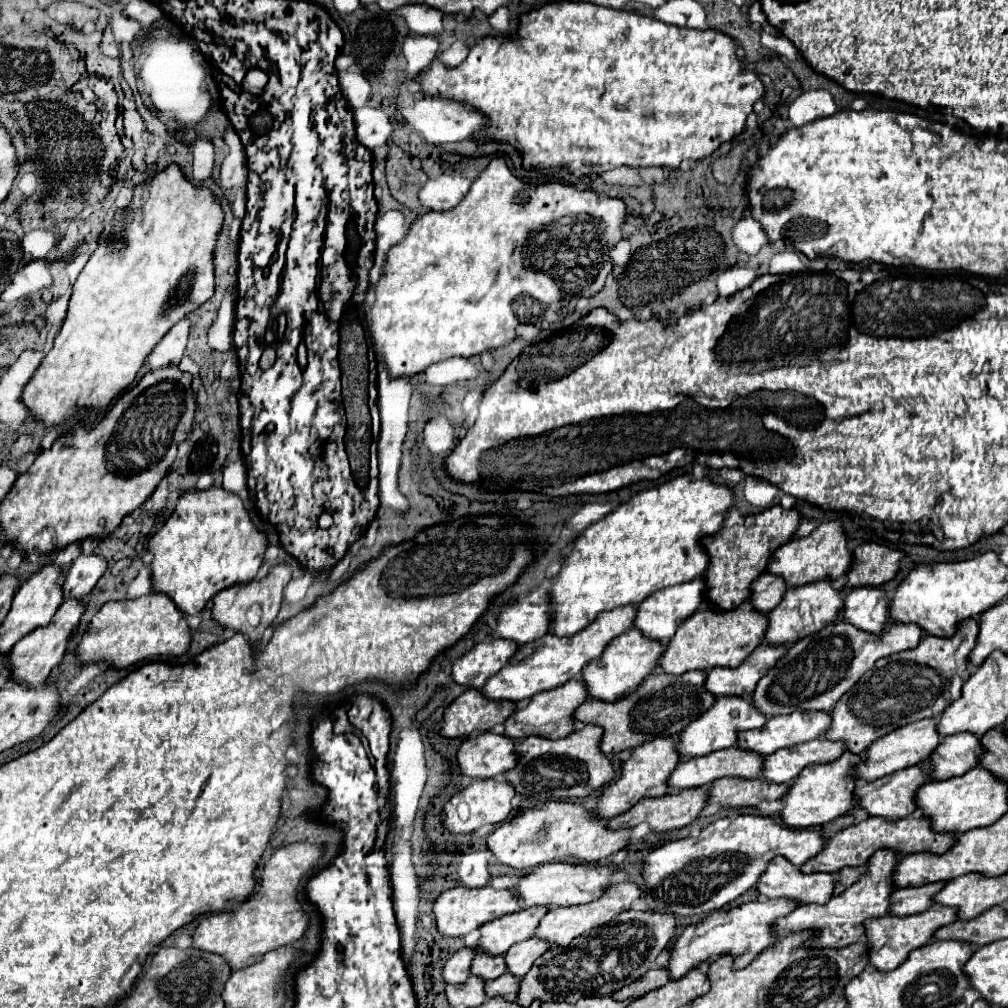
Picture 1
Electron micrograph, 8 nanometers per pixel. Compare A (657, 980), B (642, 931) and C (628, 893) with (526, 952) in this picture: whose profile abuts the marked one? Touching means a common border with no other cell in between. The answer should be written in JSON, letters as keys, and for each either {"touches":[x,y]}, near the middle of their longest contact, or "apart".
{"A":"apart","B":{"touches":[536,960]},"C":{"touches":[544,938]}}

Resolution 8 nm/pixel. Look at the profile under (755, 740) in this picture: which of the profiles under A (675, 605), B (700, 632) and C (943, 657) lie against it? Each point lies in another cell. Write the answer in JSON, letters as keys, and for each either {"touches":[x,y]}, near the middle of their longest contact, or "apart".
{"A":"apart","B":"apart","C":{"touches":[831,724]}}

